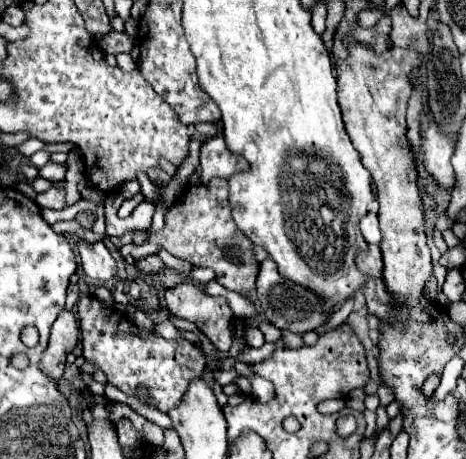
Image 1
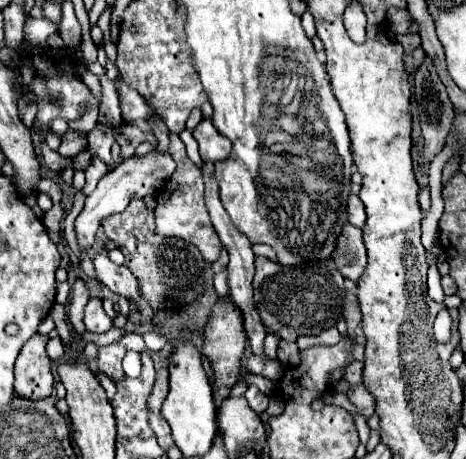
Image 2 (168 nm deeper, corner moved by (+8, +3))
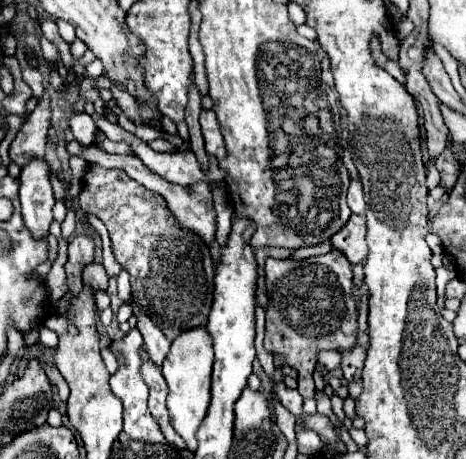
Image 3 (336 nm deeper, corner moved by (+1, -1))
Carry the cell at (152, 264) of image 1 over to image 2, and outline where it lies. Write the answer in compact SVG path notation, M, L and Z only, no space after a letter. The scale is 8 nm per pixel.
M134 198L124 212L104 218L102 228L108 240L116 242L126 256L126 268L138 278L142 296L154 310L170 310L172 314L178 314L186 306L200 302L206 292L206 278L212 274L210 262L200 258L200 250L186 244L182 238L162 238L156 234L154 212L146 208L142 198Z

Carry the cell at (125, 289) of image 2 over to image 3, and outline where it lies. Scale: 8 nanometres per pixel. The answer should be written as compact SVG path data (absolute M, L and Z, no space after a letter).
M131 298L129 306L133 308L133 314L137 318L137 328L143 334L143 344L147 346L147 352L155 364L163 364L165 354L169 352L171 342L165 338L165 334L155 326L155 322L149 318L149 314Z

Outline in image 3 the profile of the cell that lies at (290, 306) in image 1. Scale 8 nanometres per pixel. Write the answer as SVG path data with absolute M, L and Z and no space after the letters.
M331 250L323 256L311 256L301 262L285 262L267 258L267 330L265 350L275 354L275 366L289 362L299 372L299 378L309 378L299 384L303 398L313 398L313 370L319 350L347 350L357 342L357 308L351 294L351 264L341 252Z

